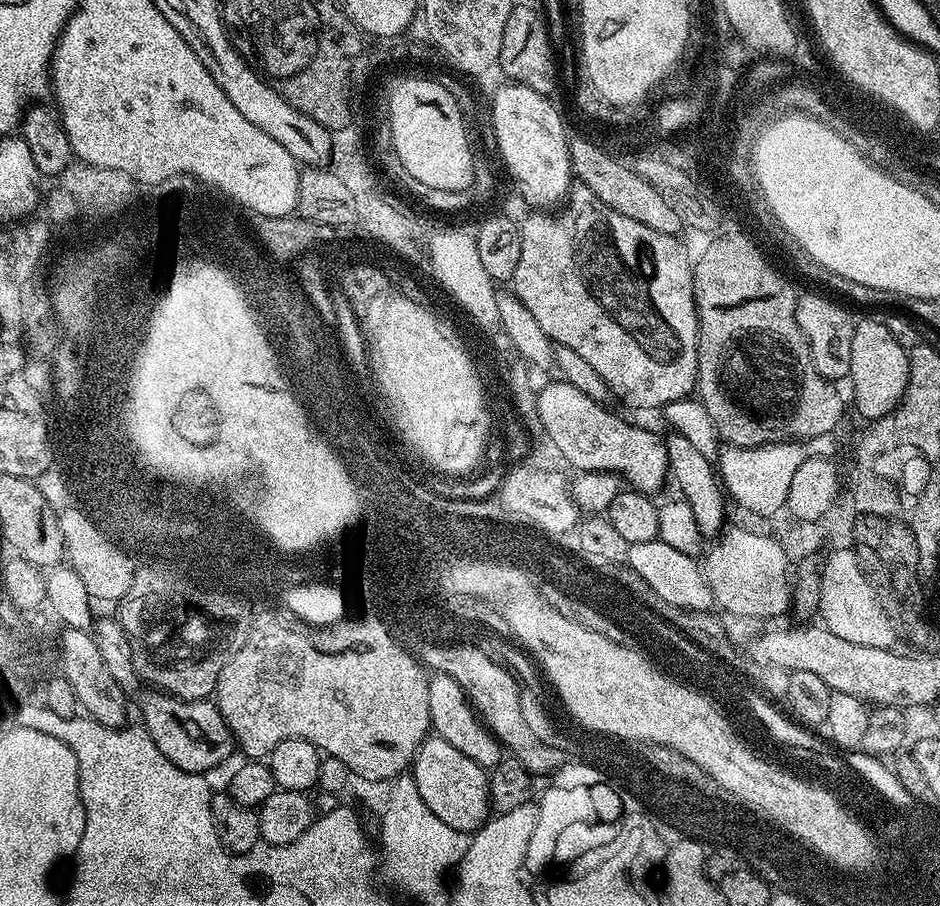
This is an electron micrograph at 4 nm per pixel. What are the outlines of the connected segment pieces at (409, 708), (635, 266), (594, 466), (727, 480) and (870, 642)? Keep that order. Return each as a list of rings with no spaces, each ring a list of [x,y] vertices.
[[[267,610],[260,613],[253,622],[251,639],[247,639],[242,650],[222,666],[222,674],[218,674],[214,703],[220,709],[226,726],[232,731],[232,739],[245,752],[248,760],[263,761],[278,746],[287,740],[305,740],[320,749],[324,756],[338,758],[338,762],[346,762],[352,774],[372,780],[393,781],[397,776],[407,773],[412,766],[416,751],[422,746],[432,732],[430,722],[430,694],[428,693],[429,673],[419,668],[416,656],[401,641],[392,637],[392,632],[380,620],[351,620],[345,618],[328,627],[313,627],[296,616],[283,610]]]
[[[577,183],[569,191],[566,203],[555,214],[528,214],[525,220],[519,221],[521,236],[521,254],[518,266],[515,267],[513,278],[510,281],[511,291],[521,300],[523,306],[534,314],[535,321],[545,331],[549,339],[562,346],[570,346],[581,358],[586,358],[598,374],[606,382],[609,393],[616,396],[624,404],[632,408],[655,408],[660,410],[665,404],[684,397],[691,397],[696,386],[698,374],[698,318],[696,317],[696,299],[694,298],[694,286],[692,285],[693,257],[688,257],[688,252],[679,244],[675,235],[659,233],[650,226],[633,219],[624,219],[615,212],[597,203],[598,196],[582,183]]]
[[[564,379],[539,389],[537,412],[542,426],[564,456],[565,465],[573,464],[577,473],[610,472],[629,480],[637,492],[656,494],[669,479],[668,445],[665,437],[648,428],[635,428],[615,416],[605,405],[586,398],[578,386],[570,386]]]
[[[833,432],[820,434],[807,441],[784,441],[762,447],[734,447],[727,445],[719,451],[716,468],[721,485],[731,501],[751,515],[772,516],[783,511],[788,500],[791,479],[802,462],[810,457],[829,457],[840,448]]]
[[[838,547],[837,554],[832,556],[828,564],[826,583],[821,586],[820,603],[822,605],[823,627],[836,632],[838,638],[846,638],[846,642],[854,642],[858,646],[874,646],[875,648],[895,649],[892,643],[892,624],[884,620],[884,612],[880,612],[880,604],[873,600],[868,584],[857,571],[850,555],[852,548]]]

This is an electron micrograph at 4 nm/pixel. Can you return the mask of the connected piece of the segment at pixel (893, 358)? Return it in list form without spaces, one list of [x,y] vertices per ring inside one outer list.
[[[876,318],[870,320],[856,320],[854,330],[854,343],[850,345],[850,370],[847,379],[852,380],[852,392],[856,395],[856,408],[865,416],[865,421],[880,420],[884,417],[884,406],[898,394],[898,390],[904,390],[902,382],[908,382],[908,357],[909,349],[900,344],[894,336]]]

